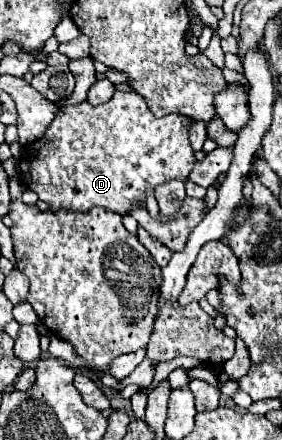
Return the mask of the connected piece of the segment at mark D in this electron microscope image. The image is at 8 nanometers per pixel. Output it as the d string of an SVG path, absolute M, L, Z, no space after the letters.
M115 92L113 98L101 106L81 102L77 106L61 108L45 134L23 148L19 160L19 174L27 188L31 188L39 200L49 202L51 210L77 210L87 212L95 206L113 210L121 216L129 214L137 202L143 202L147 194L153 194L157 184L167 180L187 180L195 164L195 152L189 144L189 128L183 124L181 114L169 114L155 118L143 96L137 92Z

